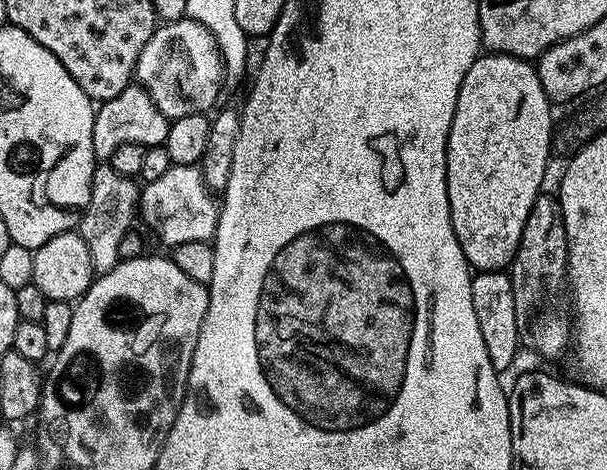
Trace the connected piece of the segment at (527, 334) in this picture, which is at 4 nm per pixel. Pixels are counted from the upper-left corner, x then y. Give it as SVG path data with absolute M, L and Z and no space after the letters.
M538 194L531 206L531 214L523 226L521 241L517 247L517 253L511 265L513 278L513 293L515 294L515 322L517 323L517 334L522 345L534 348L545 356L557 356L565 347L570 347L571 328L559 313L553 312L553 291L562 287L567 264L567 238L565 237L565 223L561 213L561 201L556 195L545 196Z

